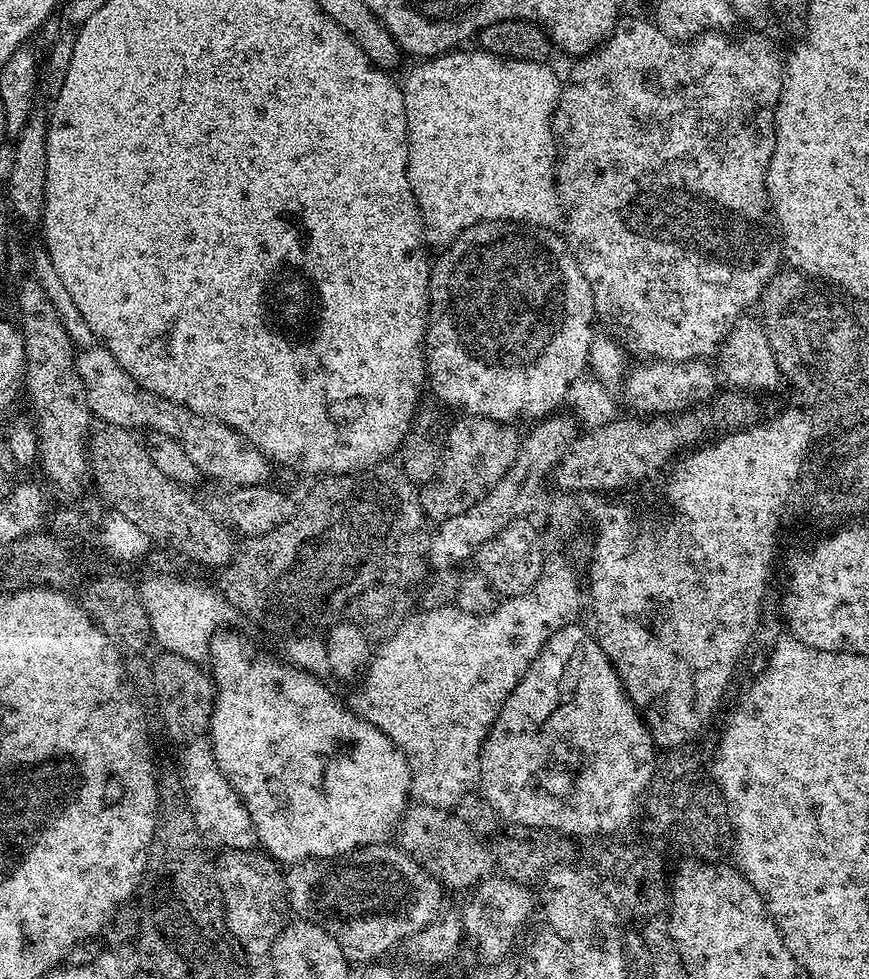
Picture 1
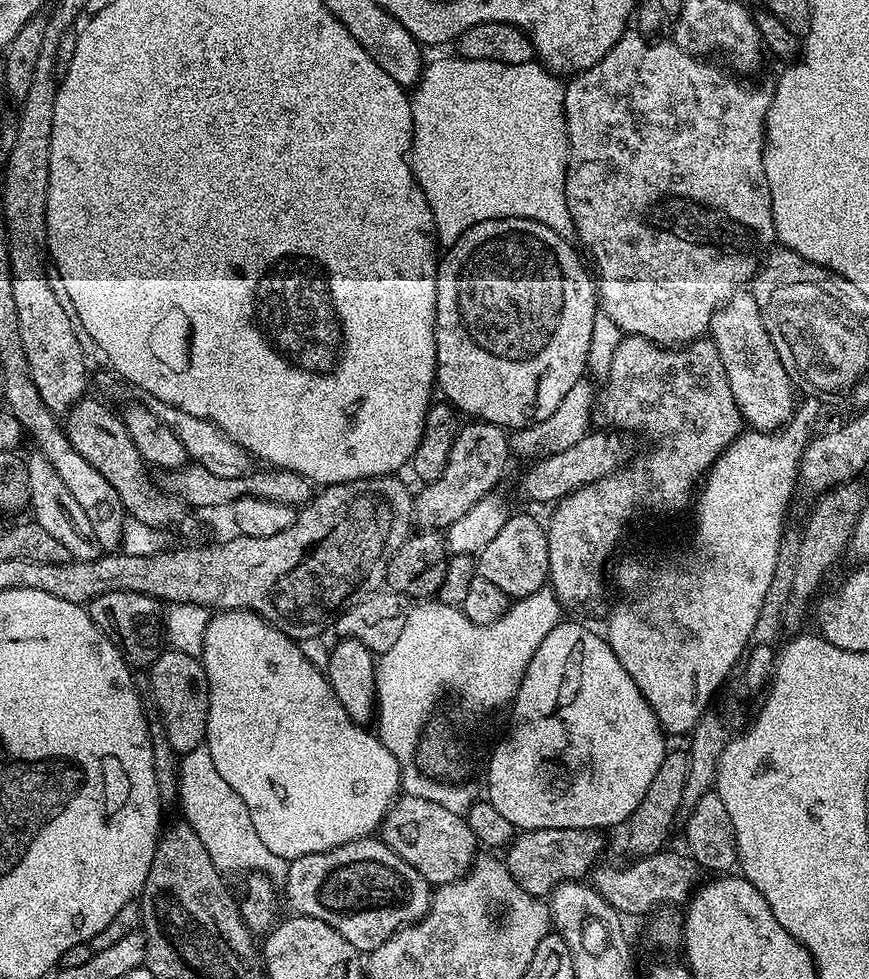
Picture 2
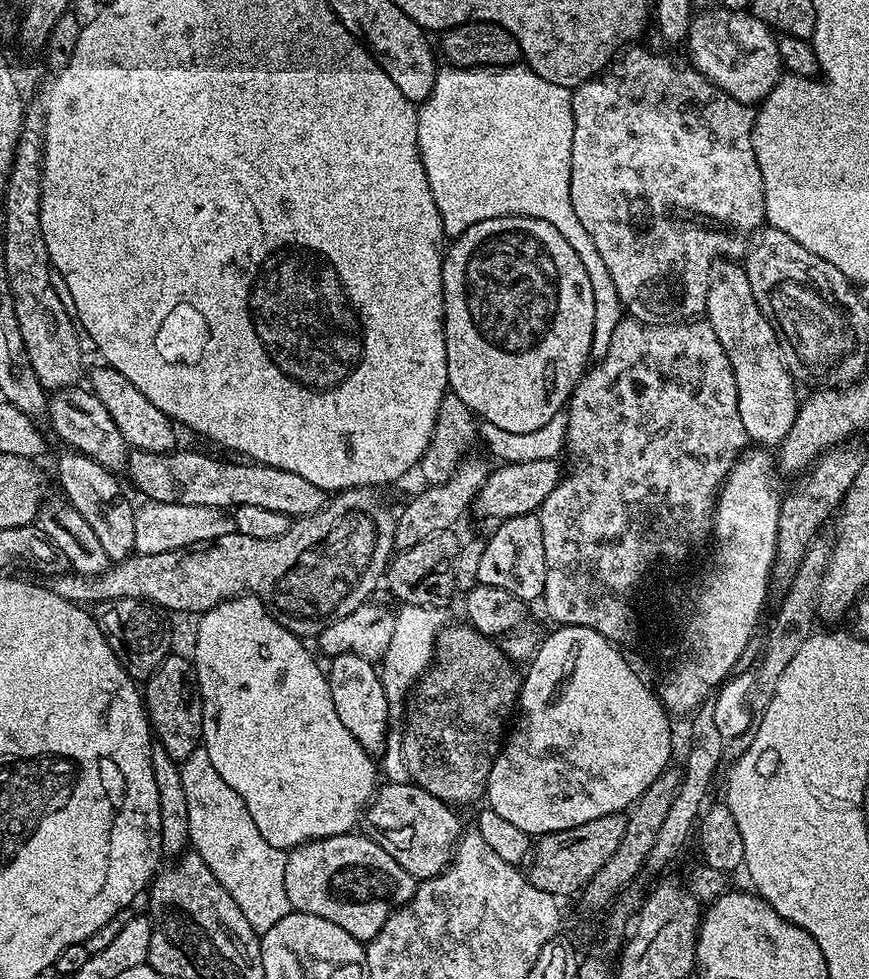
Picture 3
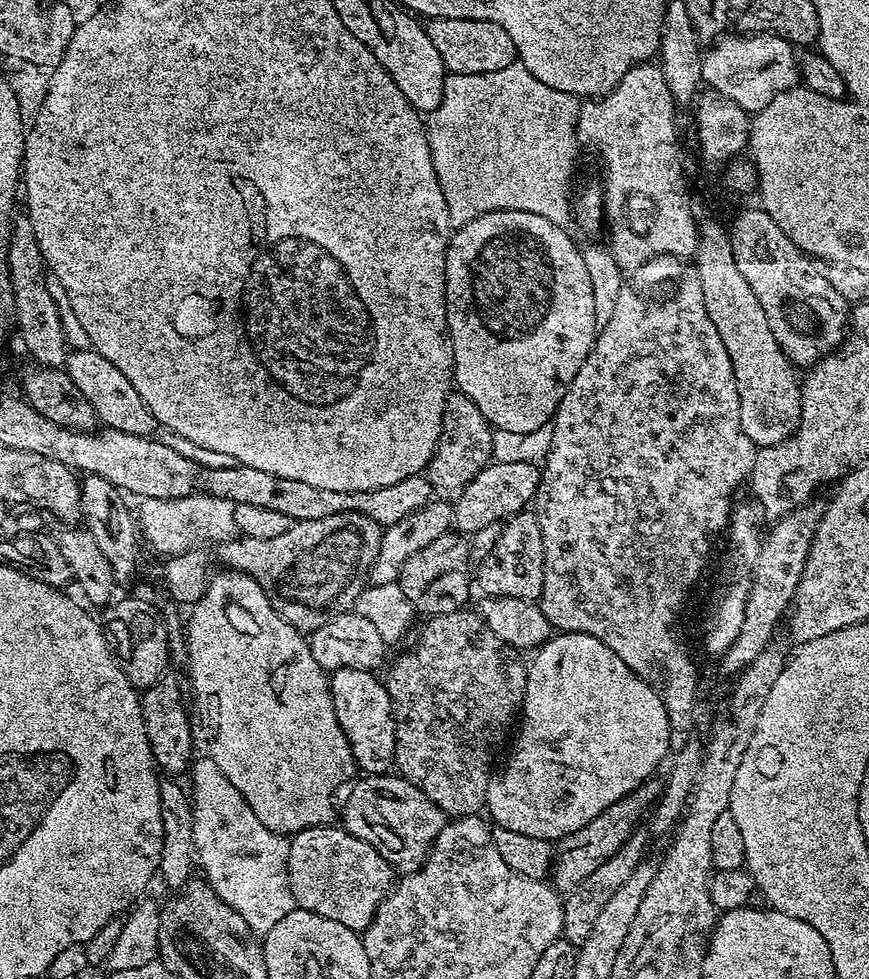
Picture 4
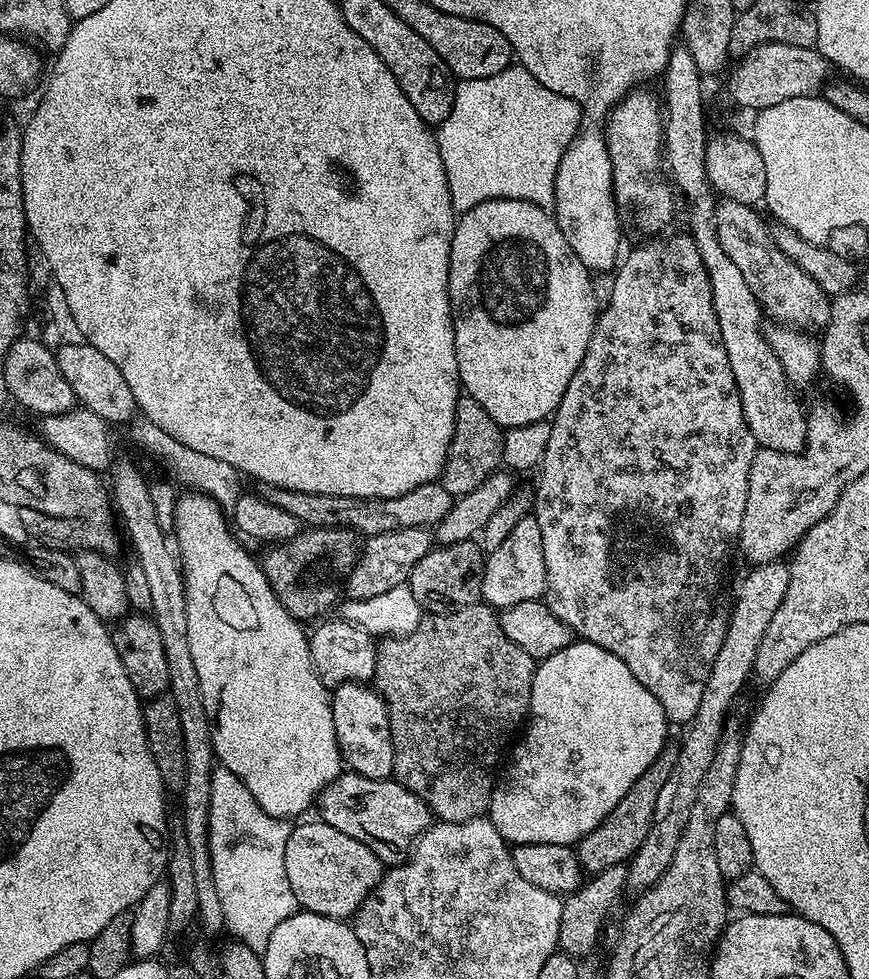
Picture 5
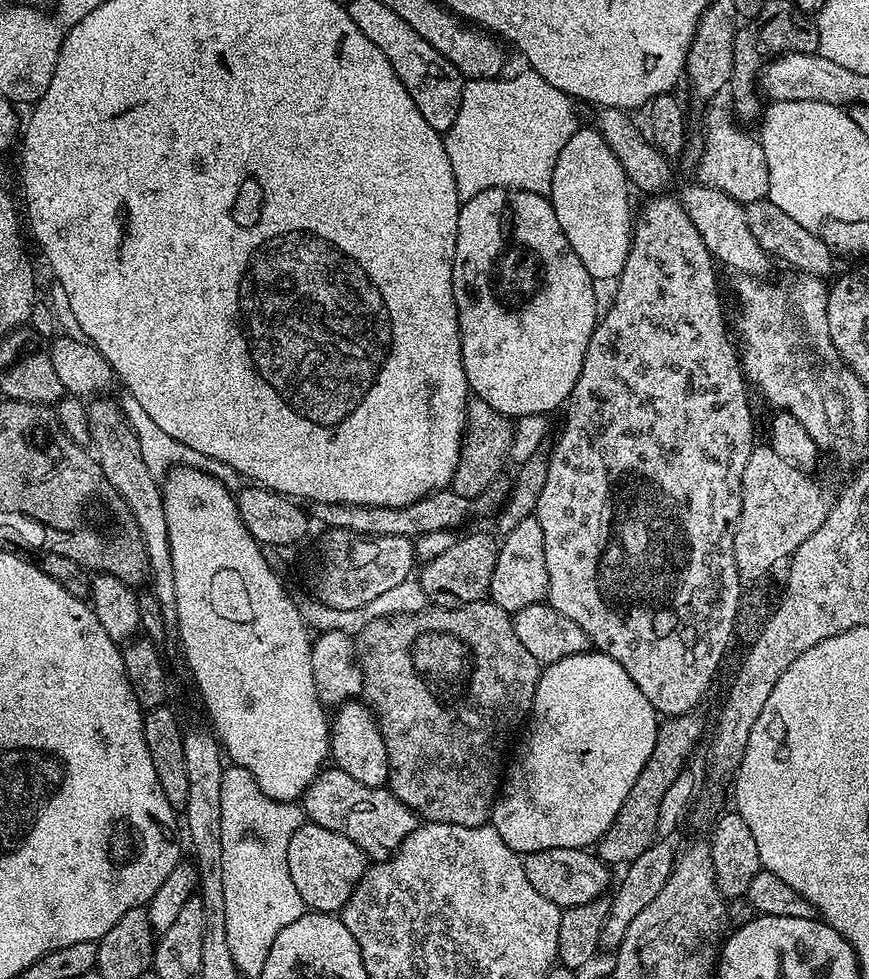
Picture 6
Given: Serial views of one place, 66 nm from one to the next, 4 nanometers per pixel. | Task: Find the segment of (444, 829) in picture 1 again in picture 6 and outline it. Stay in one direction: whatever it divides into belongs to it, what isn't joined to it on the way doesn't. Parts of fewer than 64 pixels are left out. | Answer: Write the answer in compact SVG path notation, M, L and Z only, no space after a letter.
M335 766L325 767L310 782L302 797L302 807L311 823L350 838L354 846L364 851L365 857L376 862L393 856L418 826L416 813L411 812L387 787L362 786L362 782L350 778L350 774Z

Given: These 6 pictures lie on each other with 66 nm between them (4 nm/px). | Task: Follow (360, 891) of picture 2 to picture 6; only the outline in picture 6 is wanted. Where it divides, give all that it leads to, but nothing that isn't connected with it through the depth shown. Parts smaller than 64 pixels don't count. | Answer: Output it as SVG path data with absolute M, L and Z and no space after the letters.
M306 822L301 828L294 830L286 862L290 866L290 879L294 882L298 894L302 894L305 909L333 914L343 909L350 894L364 877L366 867L364 851L354 846L350 838L311 822Z

